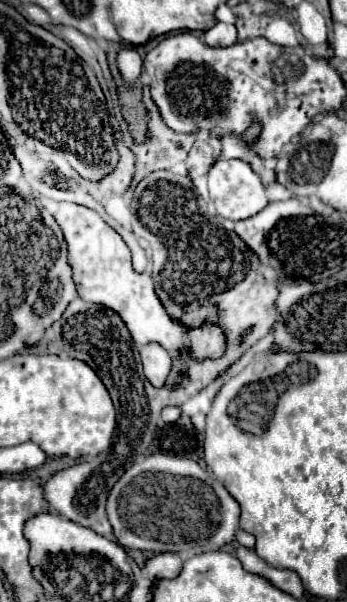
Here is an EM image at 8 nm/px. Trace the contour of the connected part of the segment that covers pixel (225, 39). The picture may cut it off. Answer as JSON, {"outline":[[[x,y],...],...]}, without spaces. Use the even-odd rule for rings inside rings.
{"outline":[[[219,21],[215,27],[205,31],[203,41],[209,47],[229,47],[237,41],[237,29],[235,29],[235,25],[227,25],[227,23]]]}

